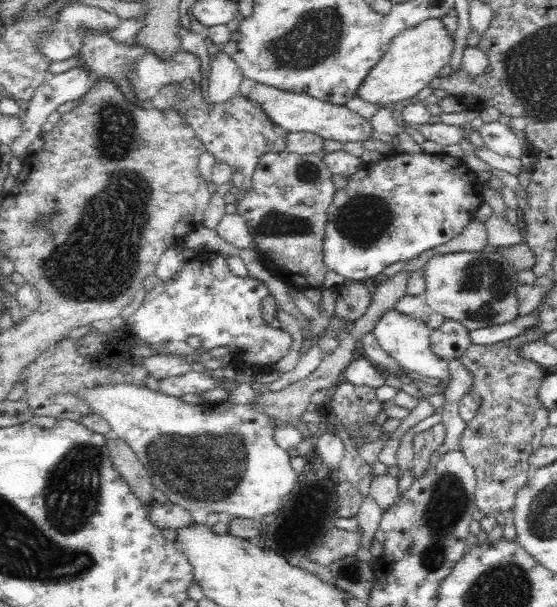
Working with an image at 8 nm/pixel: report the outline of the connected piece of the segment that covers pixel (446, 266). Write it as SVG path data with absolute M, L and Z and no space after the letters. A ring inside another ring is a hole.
M492 249L475 252L456 252L448 255L434 256L423 271L425 274L426 290L424 300L432 307L434 312L441 314L445 320L456 320L468 330L487 328L494 324L507 324L518 316L517 288L519 280L517 271L501 256Z

